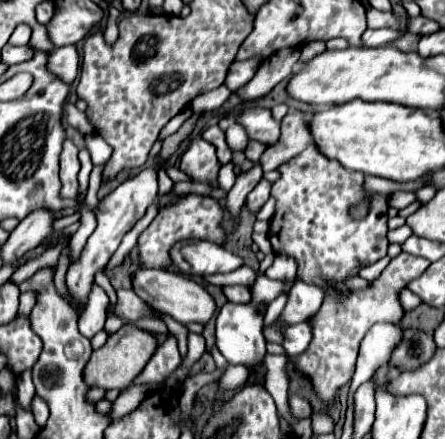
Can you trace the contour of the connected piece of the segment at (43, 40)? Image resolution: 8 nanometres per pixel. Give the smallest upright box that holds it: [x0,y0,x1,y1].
[29,23,54,53]

